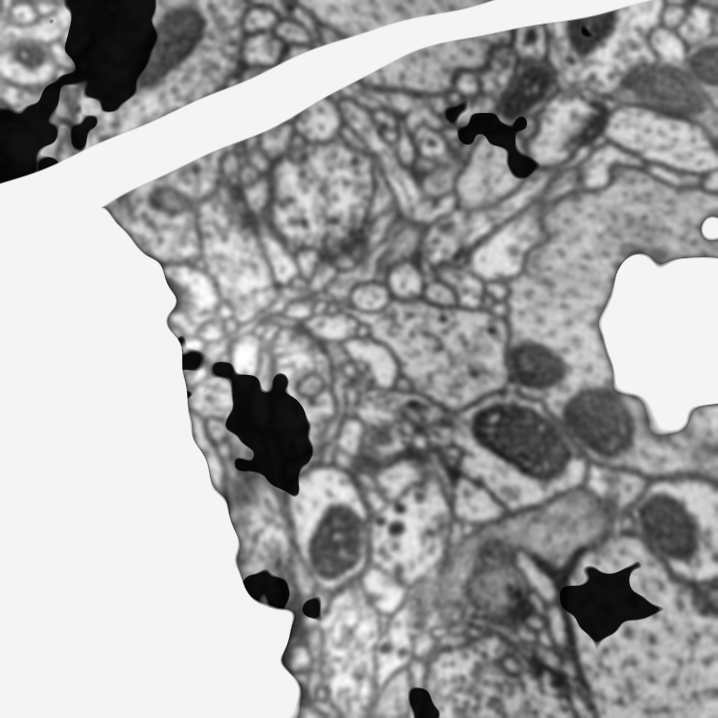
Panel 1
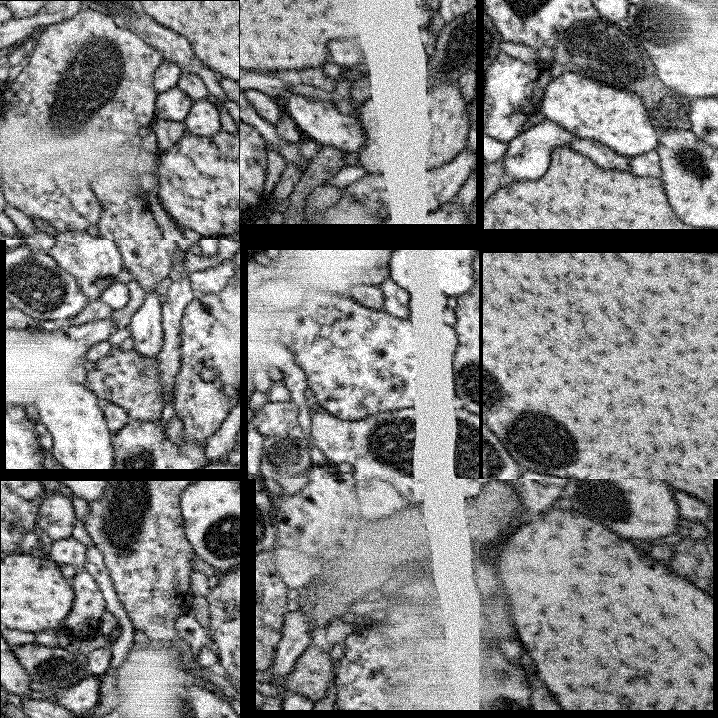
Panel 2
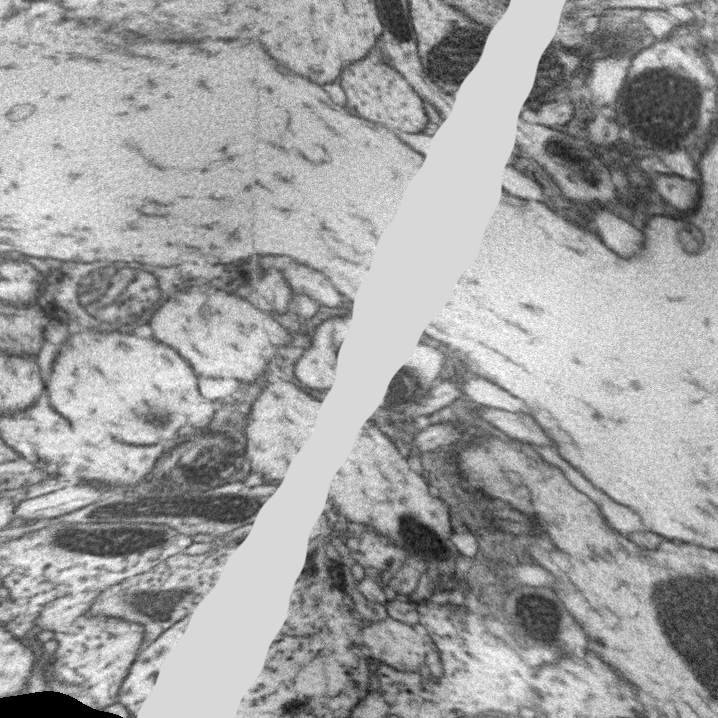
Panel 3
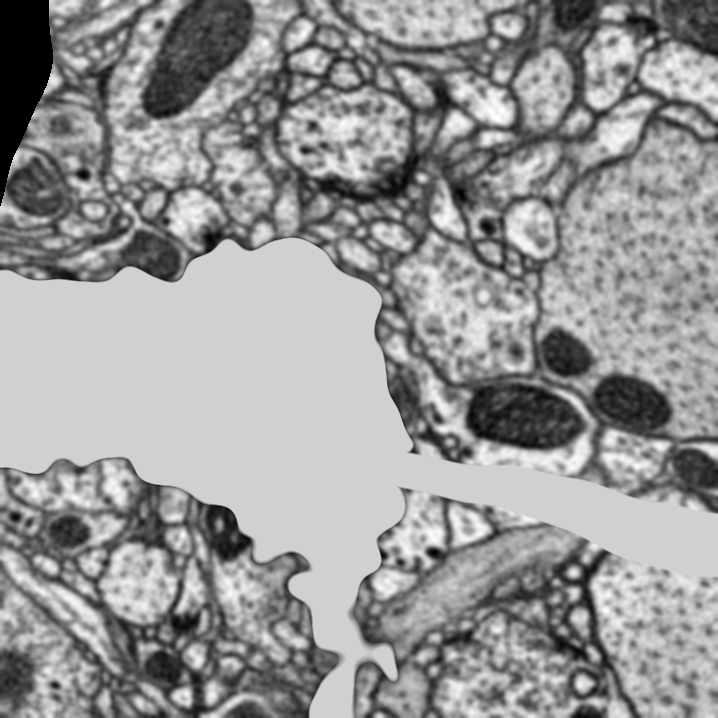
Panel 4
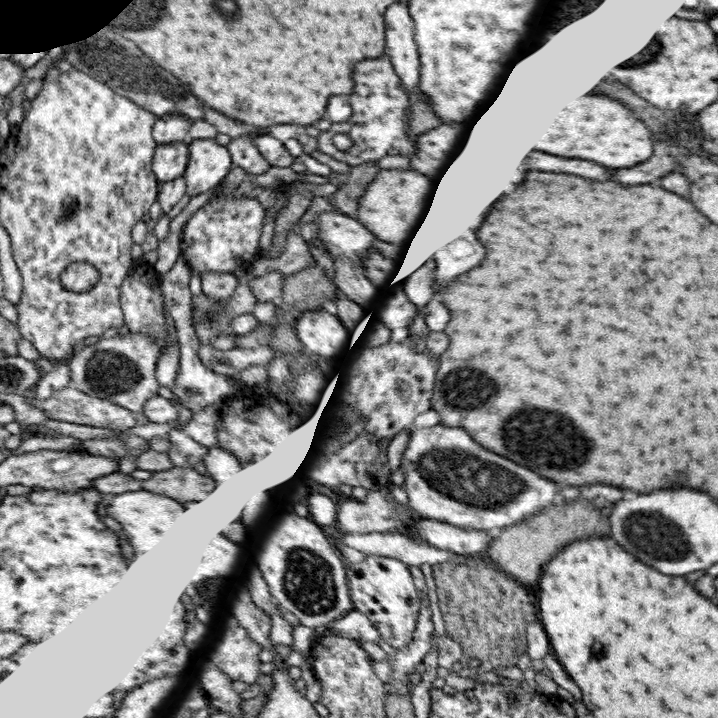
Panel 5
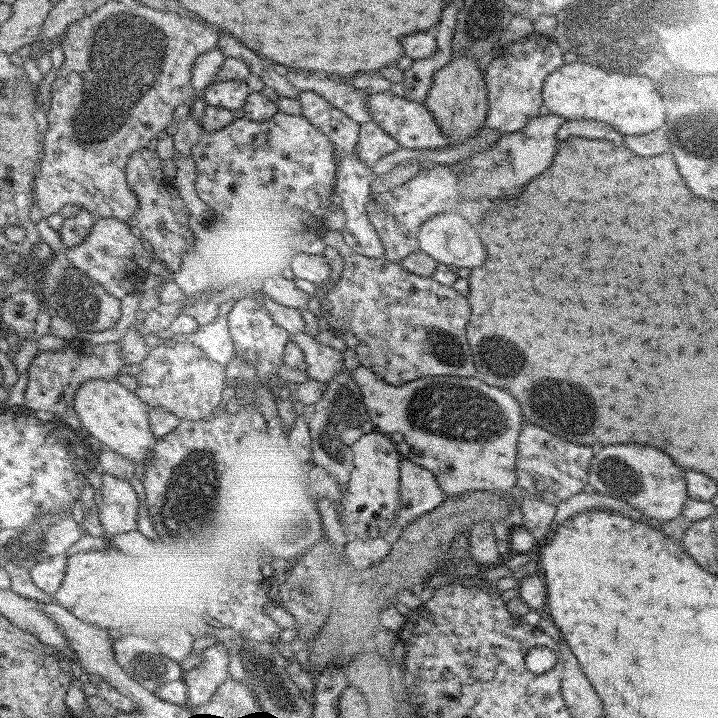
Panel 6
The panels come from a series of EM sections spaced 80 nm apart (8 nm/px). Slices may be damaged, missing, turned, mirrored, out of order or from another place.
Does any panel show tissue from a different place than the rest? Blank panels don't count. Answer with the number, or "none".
3

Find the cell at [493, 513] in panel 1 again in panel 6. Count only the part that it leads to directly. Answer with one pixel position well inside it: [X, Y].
[420, 494]

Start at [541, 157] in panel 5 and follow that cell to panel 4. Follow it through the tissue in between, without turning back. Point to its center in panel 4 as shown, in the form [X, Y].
[619, 133]

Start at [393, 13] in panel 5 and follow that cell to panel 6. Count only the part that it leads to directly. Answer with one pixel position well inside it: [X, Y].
[418, 81]

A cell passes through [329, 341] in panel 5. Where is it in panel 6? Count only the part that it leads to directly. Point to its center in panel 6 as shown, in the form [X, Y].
[314, 269]

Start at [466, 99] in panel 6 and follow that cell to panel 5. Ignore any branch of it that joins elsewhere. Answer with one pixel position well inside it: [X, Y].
[404, 208]

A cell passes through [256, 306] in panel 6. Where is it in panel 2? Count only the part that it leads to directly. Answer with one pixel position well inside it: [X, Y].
[204, 406]

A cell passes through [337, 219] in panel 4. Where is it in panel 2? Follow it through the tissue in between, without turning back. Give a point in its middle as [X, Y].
[216, 281]

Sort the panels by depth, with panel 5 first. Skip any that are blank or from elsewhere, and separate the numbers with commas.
5, 1, 2, 4, 6

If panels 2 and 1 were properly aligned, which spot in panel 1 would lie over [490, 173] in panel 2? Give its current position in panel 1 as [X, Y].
[546, 192]

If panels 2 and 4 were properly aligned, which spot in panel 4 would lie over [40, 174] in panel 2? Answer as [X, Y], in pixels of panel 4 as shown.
[149, 147]

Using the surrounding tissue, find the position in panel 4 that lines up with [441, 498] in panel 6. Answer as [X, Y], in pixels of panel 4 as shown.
[488, 535]

